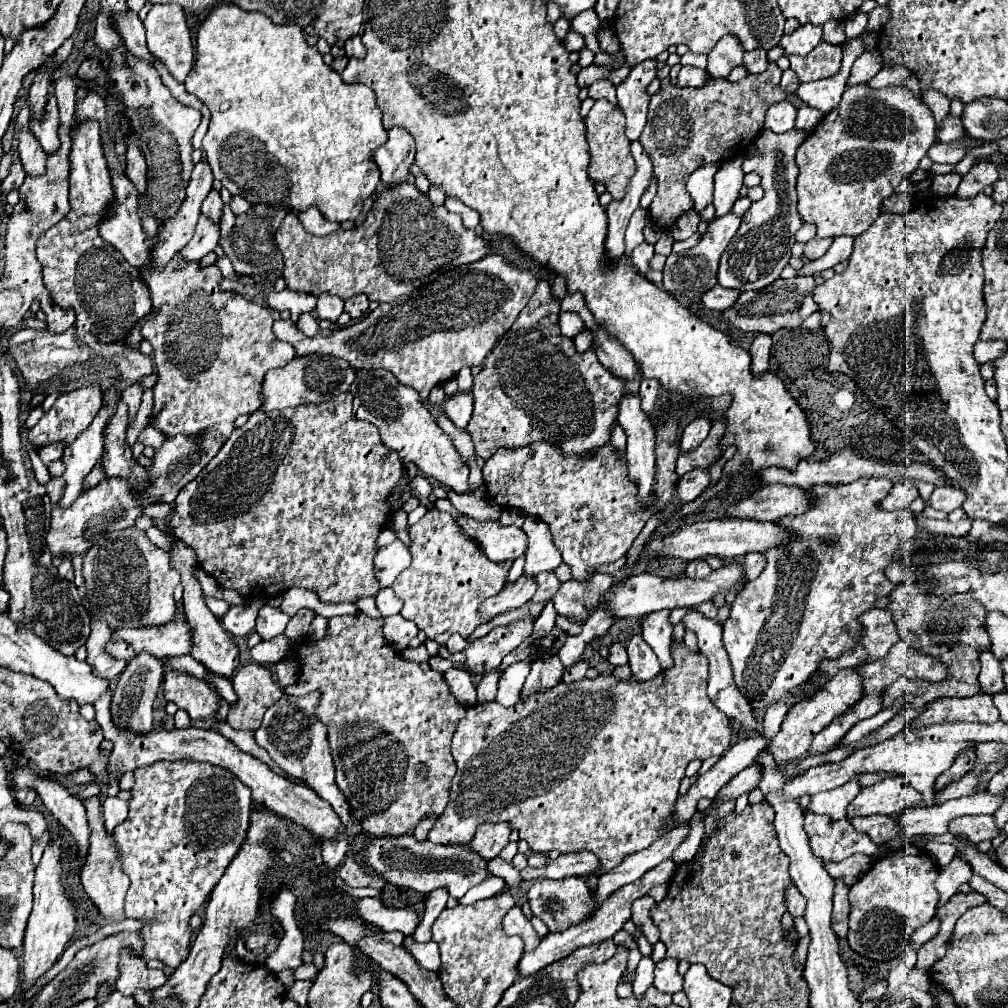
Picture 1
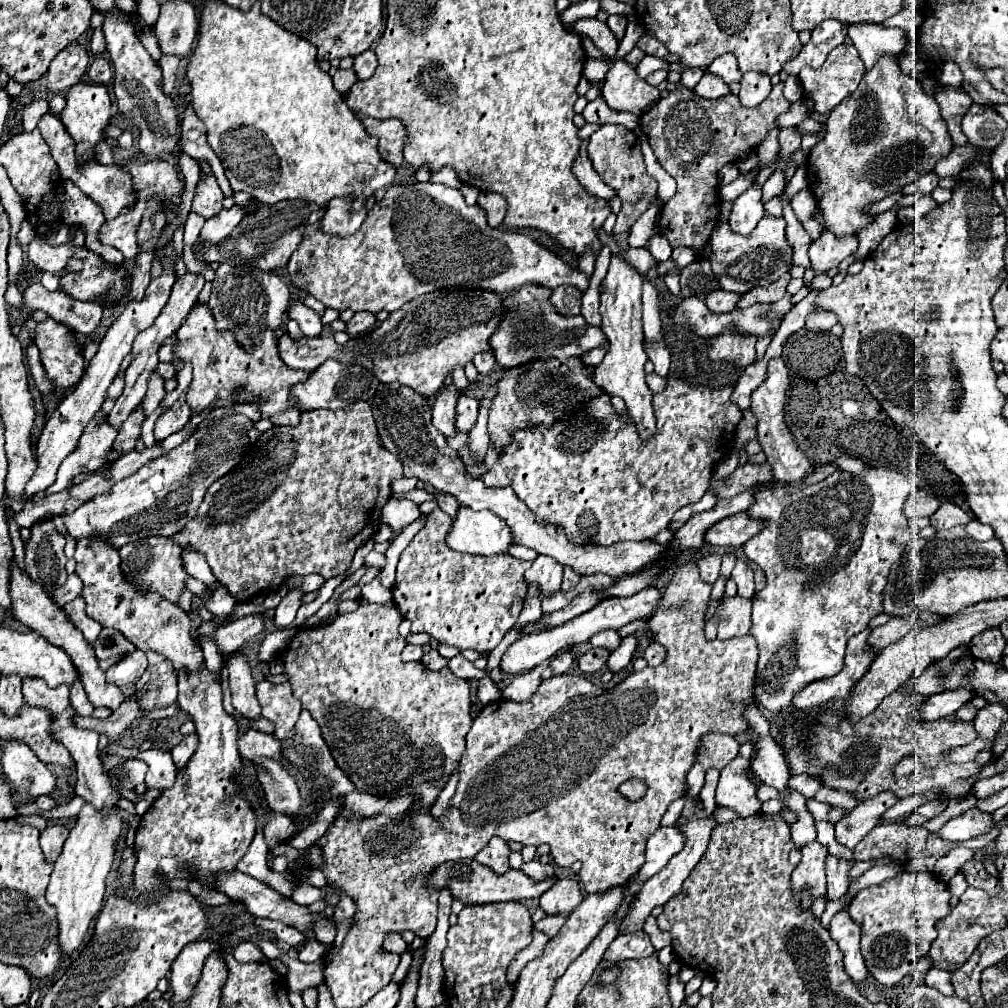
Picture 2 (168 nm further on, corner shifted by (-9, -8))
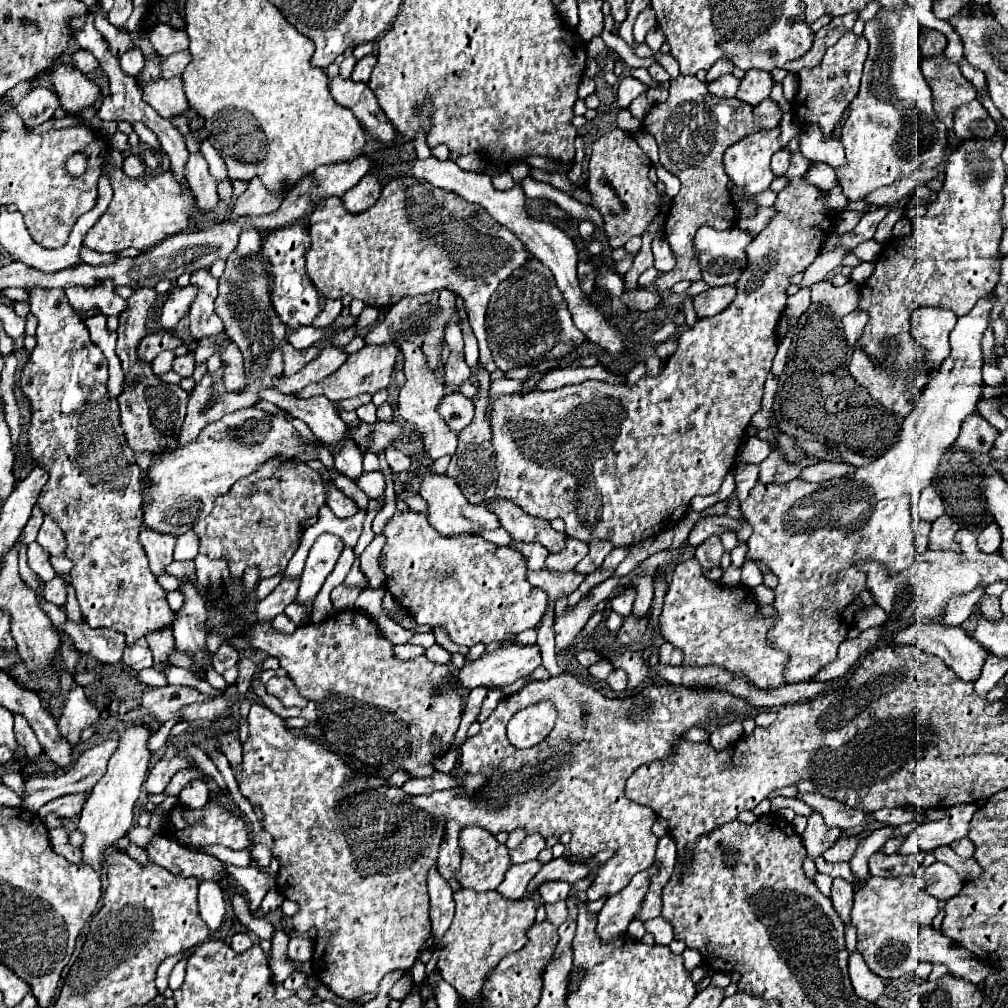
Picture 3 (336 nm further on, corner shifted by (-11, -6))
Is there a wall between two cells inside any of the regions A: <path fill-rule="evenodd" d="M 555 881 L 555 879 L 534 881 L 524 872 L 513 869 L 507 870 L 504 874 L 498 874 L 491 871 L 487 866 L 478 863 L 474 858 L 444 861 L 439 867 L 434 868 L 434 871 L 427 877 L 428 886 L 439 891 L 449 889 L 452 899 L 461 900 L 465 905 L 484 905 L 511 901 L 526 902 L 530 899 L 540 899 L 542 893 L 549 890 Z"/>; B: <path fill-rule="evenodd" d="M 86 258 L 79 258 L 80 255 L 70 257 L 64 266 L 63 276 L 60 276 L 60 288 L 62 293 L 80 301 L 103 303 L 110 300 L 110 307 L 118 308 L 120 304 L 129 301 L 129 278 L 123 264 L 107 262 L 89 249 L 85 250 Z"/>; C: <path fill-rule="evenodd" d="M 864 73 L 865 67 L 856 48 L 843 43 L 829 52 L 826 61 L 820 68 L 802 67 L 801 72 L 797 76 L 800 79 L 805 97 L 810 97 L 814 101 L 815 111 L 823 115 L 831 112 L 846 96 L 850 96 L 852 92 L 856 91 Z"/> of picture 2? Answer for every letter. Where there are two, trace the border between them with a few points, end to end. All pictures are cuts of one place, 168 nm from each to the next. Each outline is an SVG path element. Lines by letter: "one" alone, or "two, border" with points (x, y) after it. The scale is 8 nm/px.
A: one
B: one
C: one

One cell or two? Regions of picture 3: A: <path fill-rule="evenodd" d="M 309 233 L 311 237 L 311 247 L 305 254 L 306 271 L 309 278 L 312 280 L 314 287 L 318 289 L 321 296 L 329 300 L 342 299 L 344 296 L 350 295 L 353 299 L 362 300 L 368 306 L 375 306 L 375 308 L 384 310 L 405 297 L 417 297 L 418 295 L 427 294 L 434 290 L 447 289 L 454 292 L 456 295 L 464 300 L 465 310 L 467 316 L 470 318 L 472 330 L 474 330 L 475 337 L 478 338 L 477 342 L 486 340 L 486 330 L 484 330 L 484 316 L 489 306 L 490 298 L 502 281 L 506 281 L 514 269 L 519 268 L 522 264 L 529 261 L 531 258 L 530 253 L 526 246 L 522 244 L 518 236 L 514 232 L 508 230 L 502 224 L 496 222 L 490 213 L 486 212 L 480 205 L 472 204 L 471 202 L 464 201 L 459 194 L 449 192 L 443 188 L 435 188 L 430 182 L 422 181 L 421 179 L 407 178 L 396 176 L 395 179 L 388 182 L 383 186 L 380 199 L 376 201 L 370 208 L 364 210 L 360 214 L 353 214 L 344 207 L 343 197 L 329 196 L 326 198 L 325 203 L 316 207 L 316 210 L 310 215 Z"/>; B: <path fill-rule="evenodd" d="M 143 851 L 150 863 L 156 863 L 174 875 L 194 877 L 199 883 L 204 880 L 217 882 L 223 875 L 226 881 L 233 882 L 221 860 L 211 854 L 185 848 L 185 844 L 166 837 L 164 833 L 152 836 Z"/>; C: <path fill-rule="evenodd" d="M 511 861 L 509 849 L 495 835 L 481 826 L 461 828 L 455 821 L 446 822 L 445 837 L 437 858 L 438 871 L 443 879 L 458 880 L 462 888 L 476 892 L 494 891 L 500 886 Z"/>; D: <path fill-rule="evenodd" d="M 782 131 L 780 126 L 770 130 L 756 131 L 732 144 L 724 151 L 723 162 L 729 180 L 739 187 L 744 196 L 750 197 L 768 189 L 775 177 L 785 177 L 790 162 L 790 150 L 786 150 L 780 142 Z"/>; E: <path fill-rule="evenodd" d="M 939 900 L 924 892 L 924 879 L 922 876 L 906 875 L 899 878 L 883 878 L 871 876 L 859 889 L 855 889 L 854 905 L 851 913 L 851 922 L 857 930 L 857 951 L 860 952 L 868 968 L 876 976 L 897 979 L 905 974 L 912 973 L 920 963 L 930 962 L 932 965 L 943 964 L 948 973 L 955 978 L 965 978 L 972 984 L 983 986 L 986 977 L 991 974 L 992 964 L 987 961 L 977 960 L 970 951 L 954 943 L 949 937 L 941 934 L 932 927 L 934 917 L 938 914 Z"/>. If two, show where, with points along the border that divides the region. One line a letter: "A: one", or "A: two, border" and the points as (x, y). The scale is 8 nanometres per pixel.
A: one
B: one
C: two, border (461, 828), (458, 835), (460, 861), (453, 876)
D: two, border (784, 146), (770, 158), (770, 169), (774, 177)
E: one

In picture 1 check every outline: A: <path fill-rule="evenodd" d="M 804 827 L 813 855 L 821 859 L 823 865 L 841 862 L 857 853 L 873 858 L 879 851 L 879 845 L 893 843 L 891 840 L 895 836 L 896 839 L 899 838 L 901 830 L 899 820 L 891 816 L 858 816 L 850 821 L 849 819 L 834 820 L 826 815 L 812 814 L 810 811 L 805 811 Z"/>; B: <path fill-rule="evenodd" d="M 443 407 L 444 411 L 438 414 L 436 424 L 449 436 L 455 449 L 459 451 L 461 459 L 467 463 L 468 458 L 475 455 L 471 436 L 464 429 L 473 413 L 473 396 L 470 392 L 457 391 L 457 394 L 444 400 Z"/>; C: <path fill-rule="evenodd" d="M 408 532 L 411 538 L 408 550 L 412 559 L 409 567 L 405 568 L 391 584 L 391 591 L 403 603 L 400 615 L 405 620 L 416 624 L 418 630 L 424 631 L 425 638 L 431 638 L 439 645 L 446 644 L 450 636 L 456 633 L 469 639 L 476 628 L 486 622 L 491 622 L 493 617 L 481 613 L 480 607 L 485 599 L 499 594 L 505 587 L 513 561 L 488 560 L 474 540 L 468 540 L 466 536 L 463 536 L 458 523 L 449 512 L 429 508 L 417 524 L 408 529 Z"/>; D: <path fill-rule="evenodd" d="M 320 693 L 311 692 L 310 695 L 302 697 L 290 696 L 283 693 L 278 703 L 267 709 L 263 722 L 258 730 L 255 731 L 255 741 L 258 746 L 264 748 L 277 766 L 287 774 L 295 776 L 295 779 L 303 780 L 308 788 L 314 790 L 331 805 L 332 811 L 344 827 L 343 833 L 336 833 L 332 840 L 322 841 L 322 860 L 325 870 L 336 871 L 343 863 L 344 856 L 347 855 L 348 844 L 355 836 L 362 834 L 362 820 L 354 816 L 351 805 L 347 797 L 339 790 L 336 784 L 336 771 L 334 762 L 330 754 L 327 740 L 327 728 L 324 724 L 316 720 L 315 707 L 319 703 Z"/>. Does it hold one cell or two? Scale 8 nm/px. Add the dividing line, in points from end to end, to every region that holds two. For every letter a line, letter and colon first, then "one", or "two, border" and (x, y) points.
A: two, border (850, 821), (850, 824), (856, 831), (865, 834), (878, 845)
B: two, border (442, 412), (453, 422), (463, 429)
C: one
D: one

